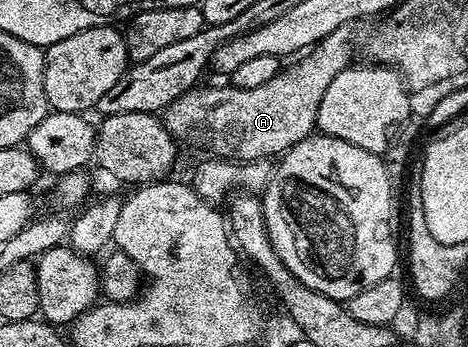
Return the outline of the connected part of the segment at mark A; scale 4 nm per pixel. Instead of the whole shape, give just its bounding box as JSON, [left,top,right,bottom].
[163,22,365,163]

